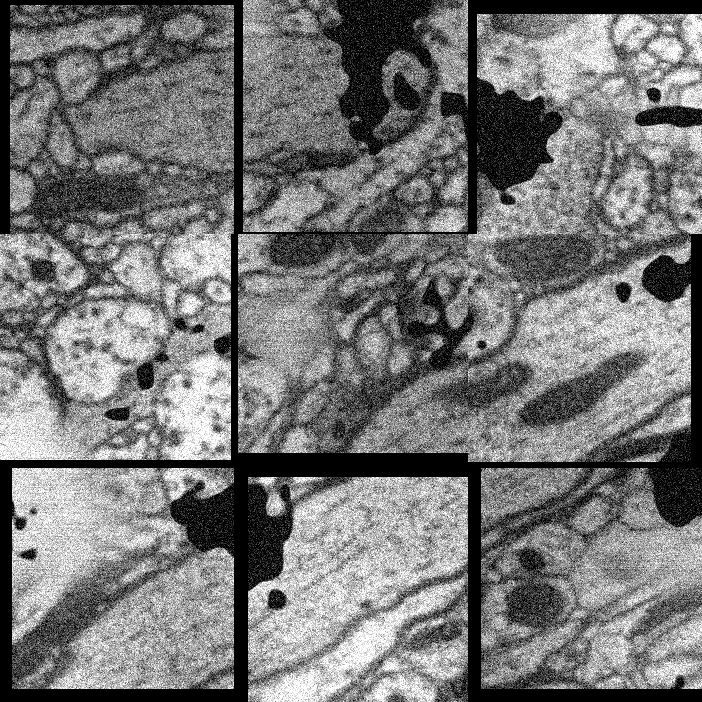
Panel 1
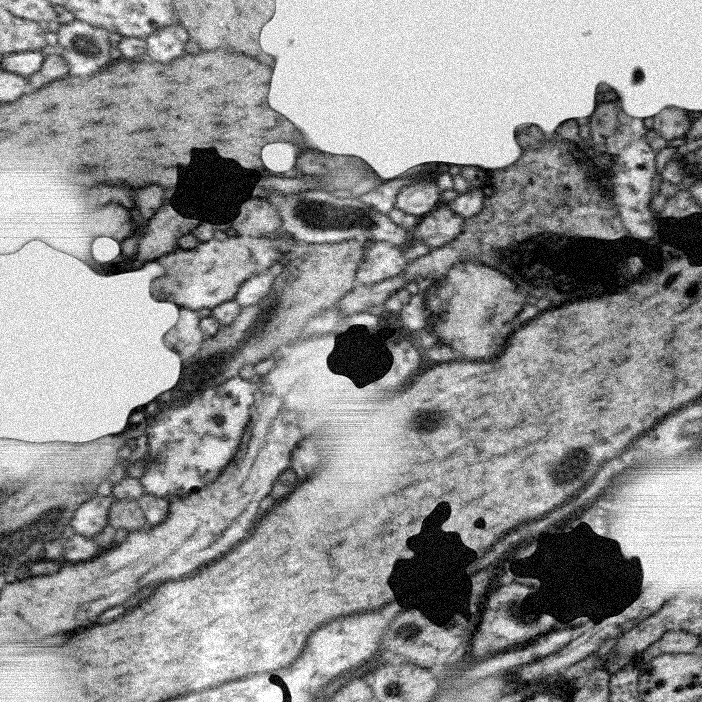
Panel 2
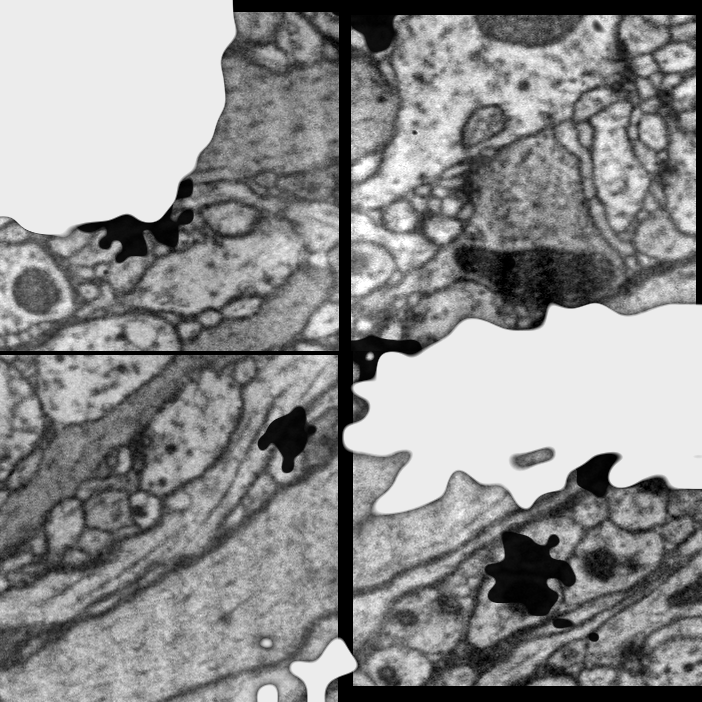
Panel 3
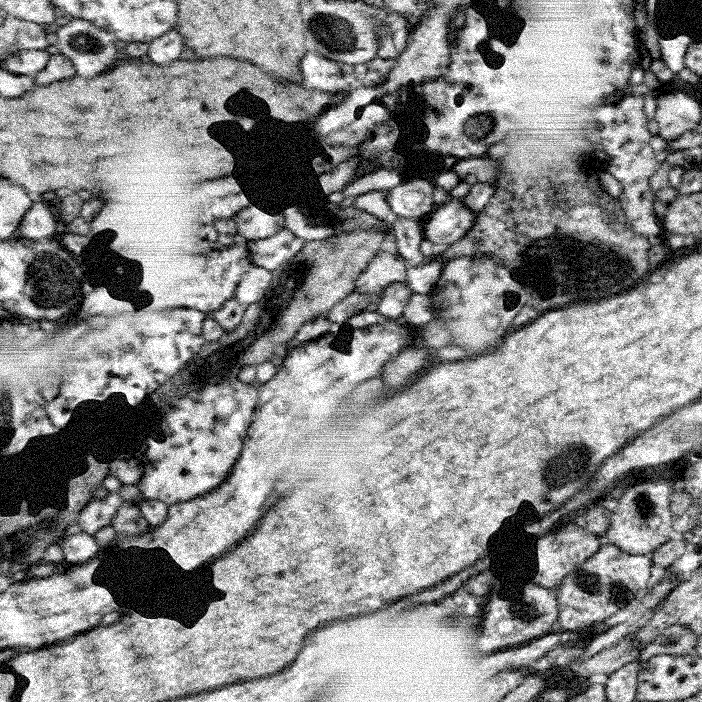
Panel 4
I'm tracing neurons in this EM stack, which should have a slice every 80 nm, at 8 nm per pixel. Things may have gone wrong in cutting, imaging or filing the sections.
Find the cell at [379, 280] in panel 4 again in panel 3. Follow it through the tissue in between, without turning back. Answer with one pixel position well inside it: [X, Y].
[362, 267]

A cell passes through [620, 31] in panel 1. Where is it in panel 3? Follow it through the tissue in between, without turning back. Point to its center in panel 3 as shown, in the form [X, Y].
[636, 37]

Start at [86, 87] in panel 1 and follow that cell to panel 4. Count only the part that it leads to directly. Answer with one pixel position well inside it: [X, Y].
[93, 50]

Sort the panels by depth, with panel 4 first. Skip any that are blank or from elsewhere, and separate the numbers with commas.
4, 2, 3, 1

